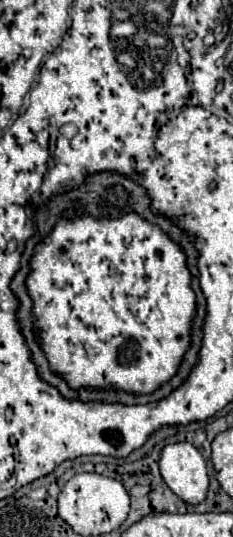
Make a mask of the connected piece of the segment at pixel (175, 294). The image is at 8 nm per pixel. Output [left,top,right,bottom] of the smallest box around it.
[26,212,196,394]

